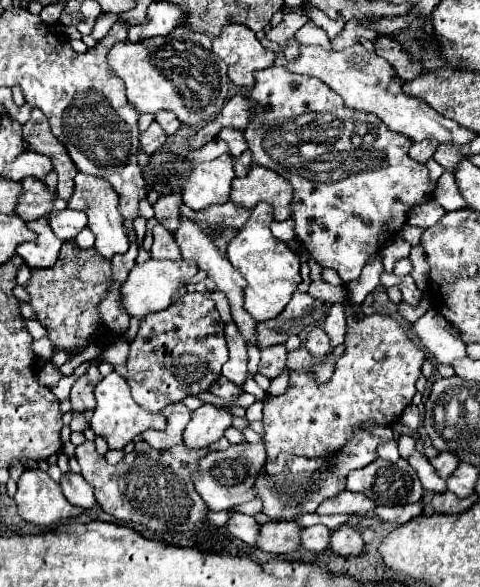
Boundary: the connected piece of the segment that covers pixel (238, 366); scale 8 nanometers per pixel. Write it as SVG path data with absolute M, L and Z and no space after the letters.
M233 322L225 326L225 338L227 338L227 348L229 348L229 360L223 364L221 374L227 380L233 380L233 384L239 384L243 388L245 380L249 376L247 344L245 344L239 328Z

